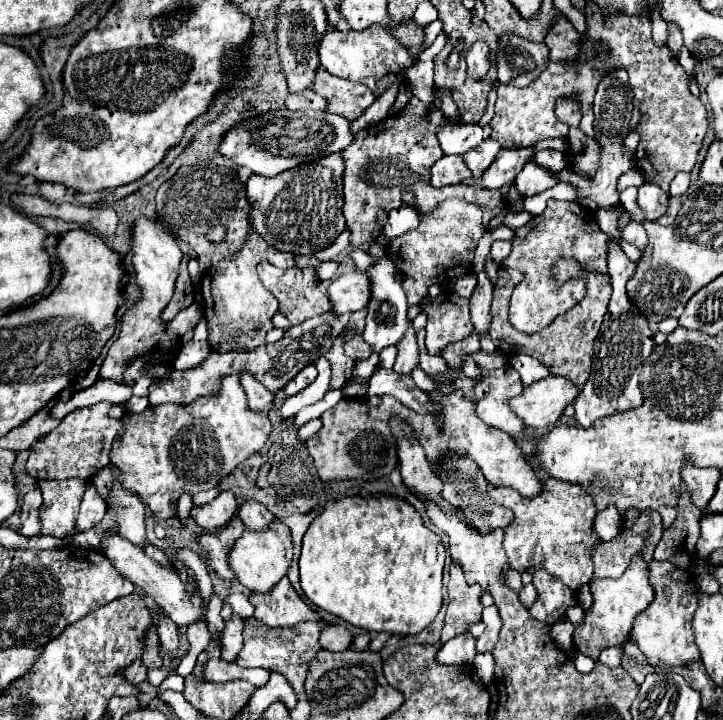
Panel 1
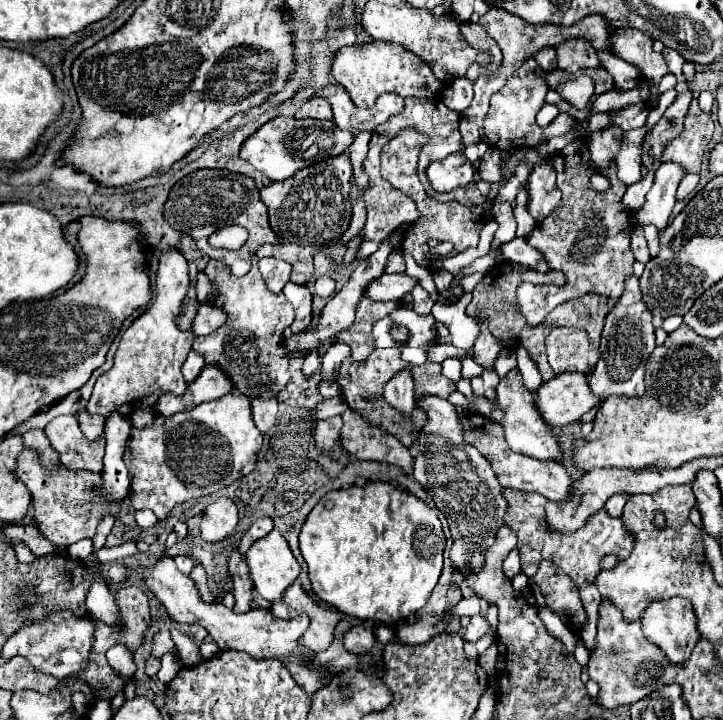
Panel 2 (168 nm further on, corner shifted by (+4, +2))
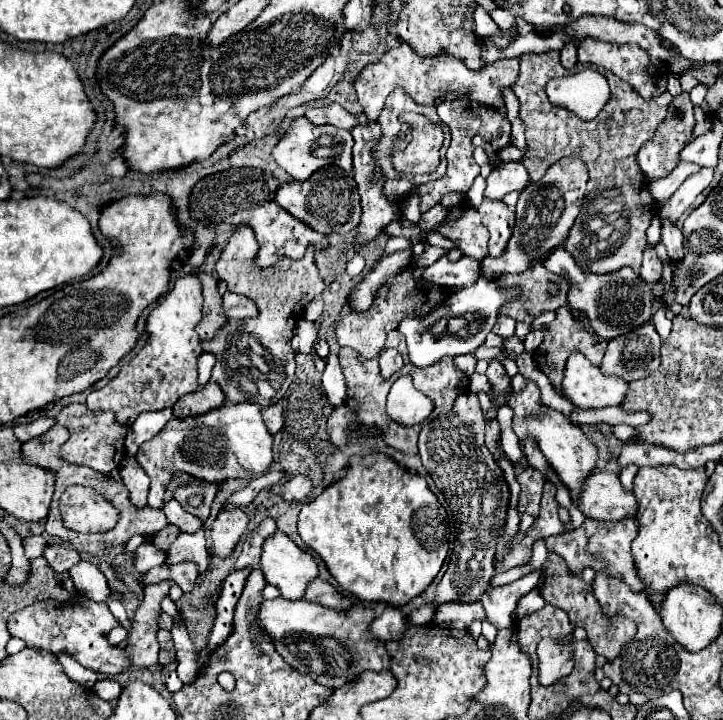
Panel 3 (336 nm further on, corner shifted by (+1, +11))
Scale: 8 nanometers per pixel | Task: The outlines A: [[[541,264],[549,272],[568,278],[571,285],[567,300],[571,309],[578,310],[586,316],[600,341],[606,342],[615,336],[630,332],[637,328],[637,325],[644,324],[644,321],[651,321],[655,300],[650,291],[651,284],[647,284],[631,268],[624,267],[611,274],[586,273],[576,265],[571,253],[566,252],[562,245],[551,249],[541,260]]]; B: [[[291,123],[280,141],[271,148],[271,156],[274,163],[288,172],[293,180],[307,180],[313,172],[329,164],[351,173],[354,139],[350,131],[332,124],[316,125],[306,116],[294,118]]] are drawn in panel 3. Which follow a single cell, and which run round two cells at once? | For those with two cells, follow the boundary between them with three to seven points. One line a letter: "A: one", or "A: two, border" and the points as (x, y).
A: one
B: one

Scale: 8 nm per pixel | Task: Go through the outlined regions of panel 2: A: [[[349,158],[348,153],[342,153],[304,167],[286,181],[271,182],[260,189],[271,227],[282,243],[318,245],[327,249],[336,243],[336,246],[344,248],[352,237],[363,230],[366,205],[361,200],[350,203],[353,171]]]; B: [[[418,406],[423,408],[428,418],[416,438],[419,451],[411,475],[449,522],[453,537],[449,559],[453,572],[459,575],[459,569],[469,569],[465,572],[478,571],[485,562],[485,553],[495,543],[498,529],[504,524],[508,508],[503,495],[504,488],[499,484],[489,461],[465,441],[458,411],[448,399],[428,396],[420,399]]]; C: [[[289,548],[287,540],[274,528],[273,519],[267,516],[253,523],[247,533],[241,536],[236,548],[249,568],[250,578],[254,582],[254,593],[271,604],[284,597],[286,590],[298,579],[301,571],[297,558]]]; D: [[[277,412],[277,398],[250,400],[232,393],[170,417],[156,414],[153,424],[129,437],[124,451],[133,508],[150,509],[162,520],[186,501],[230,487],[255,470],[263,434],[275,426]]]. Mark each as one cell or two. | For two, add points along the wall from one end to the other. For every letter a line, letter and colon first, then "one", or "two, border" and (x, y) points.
A: two, border (352, 204), (349, 224), (339, 239), (339, 244)
B: one
C: two, border (273, 527), (265, 536), (258, 538), (246, 550), (244, 557)
D: two, border (252, 400), (251, 416), (253, 424), (262, 434)

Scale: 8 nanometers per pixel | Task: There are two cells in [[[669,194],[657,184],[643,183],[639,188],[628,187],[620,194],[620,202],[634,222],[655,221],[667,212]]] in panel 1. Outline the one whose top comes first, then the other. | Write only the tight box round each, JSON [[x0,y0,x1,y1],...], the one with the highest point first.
[[637,183,669,221],[620,187,646,222]]

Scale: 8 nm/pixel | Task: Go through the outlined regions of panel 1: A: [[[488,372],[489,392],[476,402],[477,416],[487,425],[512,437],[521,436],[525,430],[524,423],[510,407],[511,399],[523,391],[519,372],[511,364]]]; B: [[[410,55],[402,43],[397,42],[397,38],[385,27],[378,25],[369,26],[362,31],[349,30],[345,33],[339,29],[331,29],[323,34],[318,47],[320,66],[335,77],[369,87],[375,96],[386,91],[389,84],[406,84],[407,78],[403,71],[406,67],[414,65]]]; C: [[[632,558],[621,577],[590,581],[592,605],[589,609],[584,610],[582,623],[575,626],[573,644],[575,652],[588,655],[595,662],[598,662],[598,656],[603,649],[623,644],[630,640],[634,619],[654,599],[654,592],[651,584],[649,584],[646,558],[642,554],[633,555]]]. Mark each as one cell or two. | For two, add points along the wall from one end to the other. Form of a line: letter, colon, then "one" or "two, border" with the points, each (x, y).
A: one
B: one
C: one

